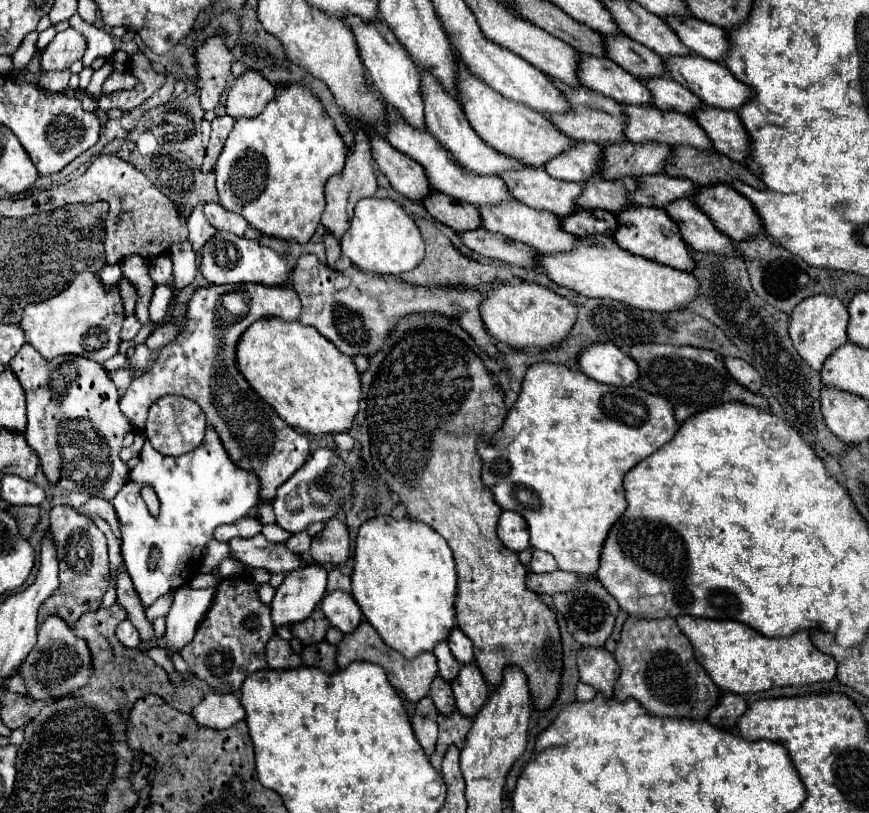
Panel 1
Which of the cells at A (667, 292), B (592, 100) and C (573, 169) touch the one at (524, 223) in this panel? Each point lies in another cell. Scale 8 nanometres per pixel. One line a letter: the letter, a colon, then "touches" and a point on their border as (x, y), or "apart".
A: touches (560, 251)
B: apart
C: apart

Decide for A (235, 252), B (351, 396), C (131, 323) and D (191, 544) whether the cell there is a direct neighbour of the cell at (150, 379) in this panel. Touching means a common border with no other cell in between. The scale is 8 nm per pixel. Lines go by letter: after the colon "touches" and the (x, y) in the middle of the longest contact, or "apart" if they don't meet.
A: touches (250, 283)
B: touches (251, 385)
C: apart
D: touches (234, 463)

